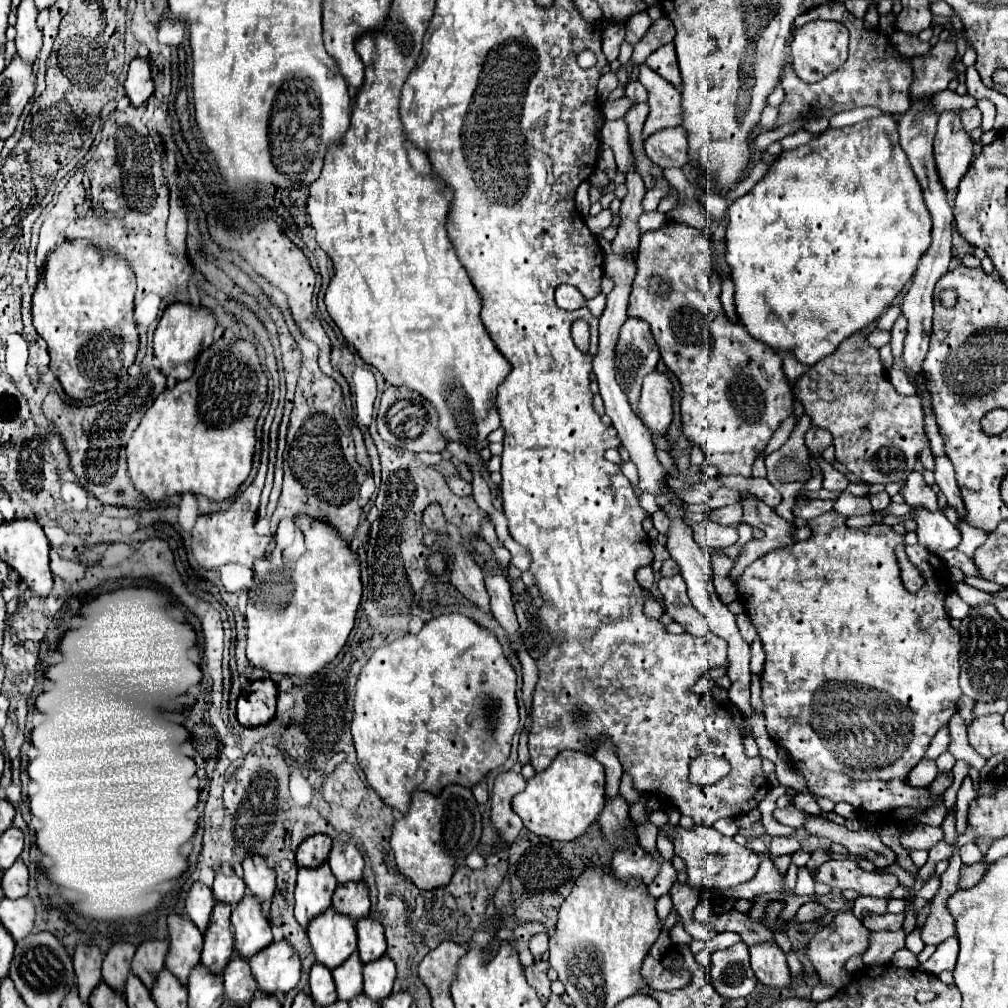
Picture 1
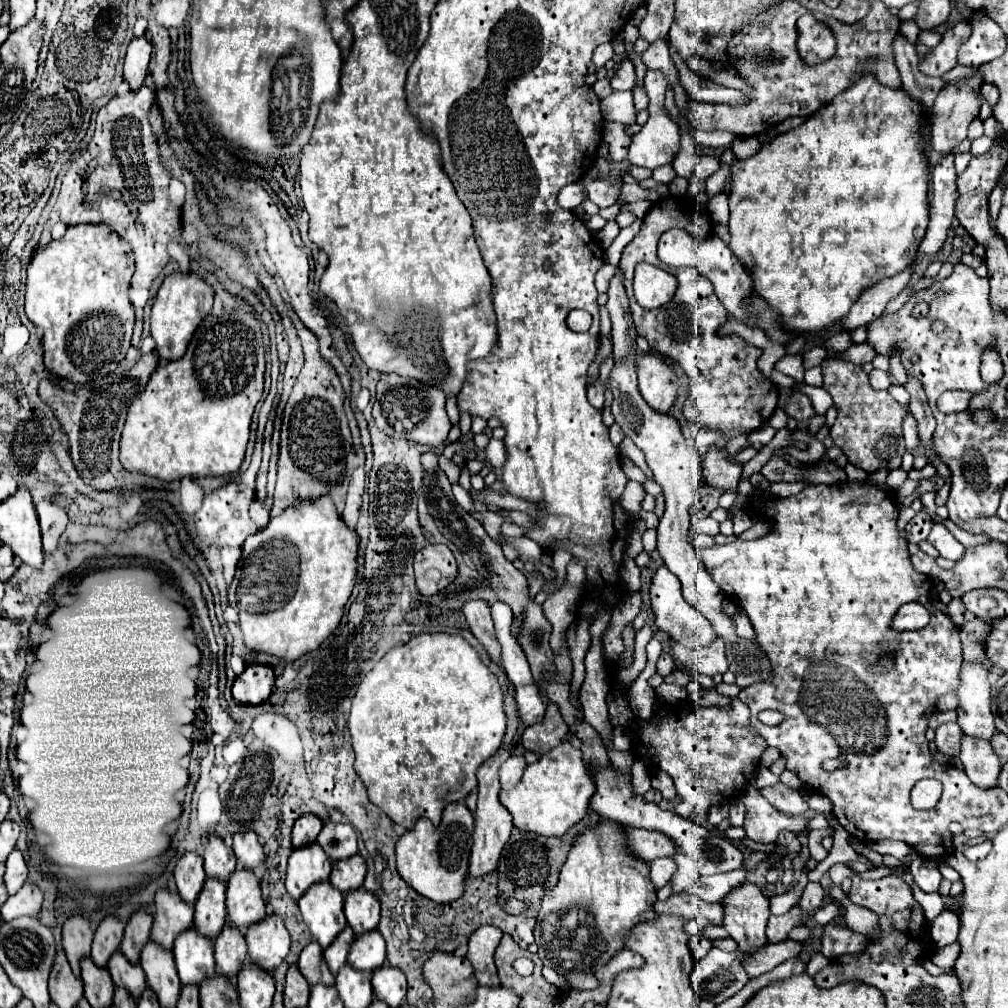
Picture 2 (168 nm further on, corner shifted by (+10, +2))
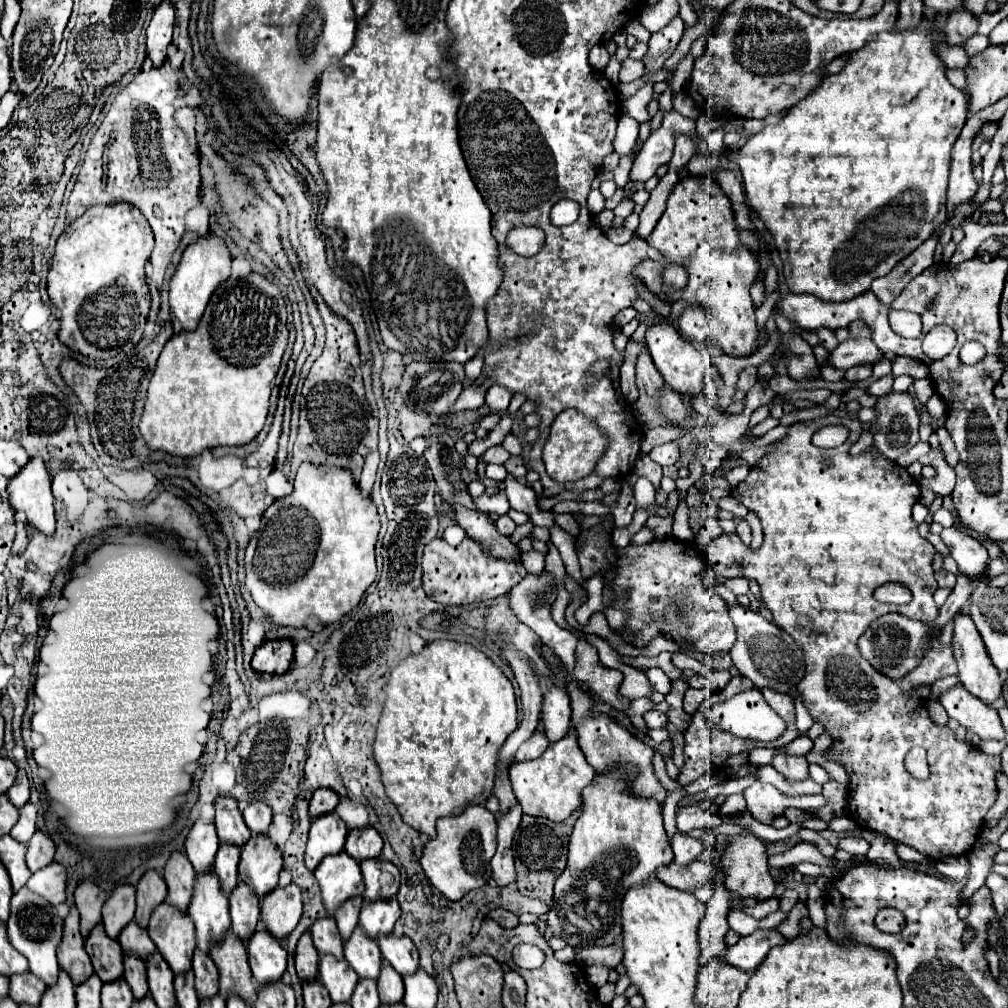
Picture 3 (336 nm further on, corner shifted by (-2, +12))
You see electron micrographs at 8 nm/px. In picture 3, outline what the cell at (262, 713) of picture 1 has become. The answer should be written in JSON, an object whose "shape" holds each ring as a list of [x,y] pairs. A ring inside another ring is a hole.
{"shape":[[[288,638],[264,640],[252,658],[252,668],[260,674],[284,674],[294,660],[294,642]]]}

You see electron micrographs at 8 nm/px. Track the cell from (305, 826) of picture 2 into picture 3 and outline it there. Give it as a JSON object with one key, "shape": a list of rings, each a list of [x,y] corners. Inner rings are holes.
{"shape":[[[318,788],[310,800],[310,816],[322,816],[332,812],[340,802],[340,796],[330,788]]]}

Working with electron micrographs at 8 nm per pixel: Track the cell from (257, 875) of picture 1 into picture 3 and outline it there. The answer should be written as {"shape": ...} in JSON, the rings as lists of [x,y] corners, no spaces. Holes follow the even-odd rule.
{"shape":[[[252,802],[244,808],[244,822],[252,834],[264,834],[272,822],[272,810],[264,802]]]}

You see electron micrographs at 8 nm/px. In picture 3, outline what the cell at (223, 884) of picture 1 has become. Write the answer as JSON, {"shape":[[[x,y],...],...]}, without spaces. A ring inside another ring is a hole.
{"shape":[[[218,796],[216,802],[216,830],[220,842],[232,842],[236,846],[246,844],[250,838],[250,828],[246,826],[238,802],[232,796]]]}

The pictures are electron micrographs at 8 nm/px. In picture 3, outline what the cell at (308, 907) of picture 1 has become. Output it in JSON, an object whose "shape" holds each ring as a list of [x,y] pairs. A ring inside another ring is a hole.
{"shape":[[[336,812],[318,816],[310,826],[310,838],[306,846],[306,868],[314,870],[324,856],[344,850],[348,828]]]}

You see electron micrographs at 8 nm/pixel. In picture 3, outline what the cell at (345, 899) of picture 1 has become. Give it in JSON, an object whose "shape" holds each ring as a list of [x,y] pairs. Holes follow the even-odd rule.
{"shape":[[[372,826],[356,828],[356,830],[348,832],[344,850],[346,850],[346,854],[350,854],[356,860],[376,858],[382,852],[382,838]]]}

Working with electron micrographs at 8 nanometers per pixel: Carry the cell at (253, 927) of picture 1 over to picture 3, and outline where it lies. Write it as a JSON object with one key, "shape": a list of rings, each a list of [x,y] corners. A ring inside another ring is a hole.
{"shape":[[[256,834],[252,836],[244,846],[242,846],[242,856],[240,856],[240,866],[238,866],[238,878],[246,884],[250,884],[260,898],[264,898],[270,890],[278,886],[278,872],[282,870],[282,852],[278,846],[270,840],[268,834]]]}

